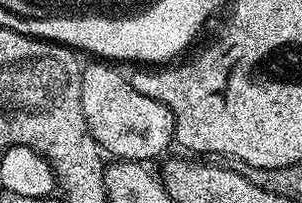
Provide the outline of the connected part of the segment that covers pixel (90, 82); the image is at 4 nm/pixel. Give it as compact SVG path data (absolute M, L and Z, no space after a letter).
M90 62L82 70L80 86L80 106L84 106L84 118L88 122L88 130L92 138L100 145L103 153L119 160L137 160L151 162L174 140L174 116L168 106L156 102L156 98L148 98L148 94L140 94L134 87L128 86L125 76L117 67L106 62Z

